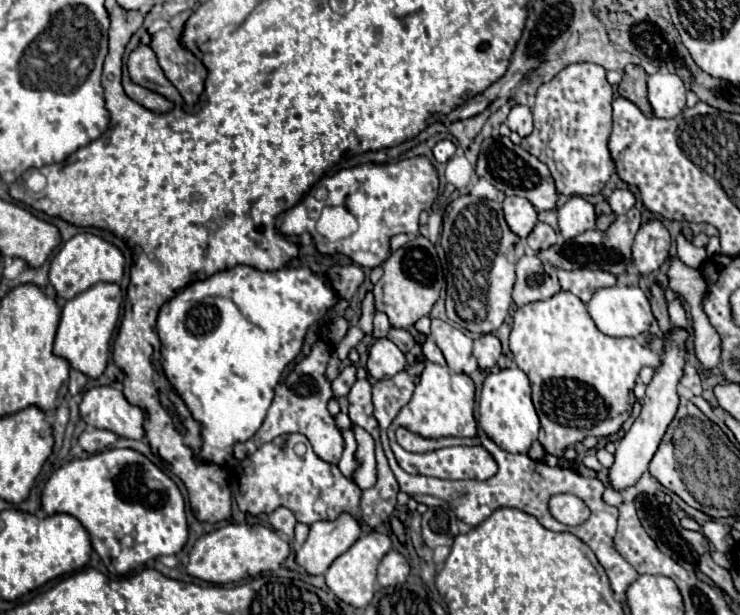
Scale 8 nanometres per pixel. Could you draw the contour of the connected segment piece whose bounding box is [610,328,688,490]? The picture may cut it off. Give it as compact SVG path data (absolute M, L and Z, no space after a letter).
M670 328L664 336L664 350L660 354L662 362L654 372L652 382L646 388L646 400L642 402L642 412L632 424L632 428L624 434L622 440L618 440L616 448L616 462L610 468L610 482L614 490L626 490L630 484L634 484L646 470L650 460L654 458L658 444L672 422L676 408L678 408L678 382L684 374L684 364L686 364L686 340L688 340L688 330L686 328Z

